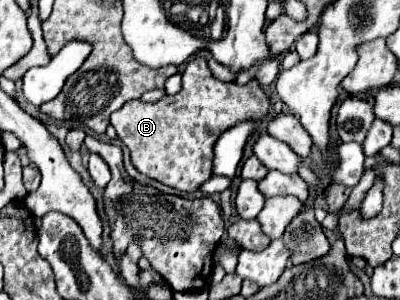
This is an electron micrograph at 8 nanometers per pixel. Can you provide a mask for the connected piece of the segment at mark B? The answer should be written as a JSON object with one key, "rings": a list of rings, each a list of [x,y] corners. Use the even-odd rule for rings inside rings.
{"rings":[[[196,56],[188,62],[182,76],[182,90],[176,96],[152,104],[130,100],[112,114],[110,124],[128,146],[132,164],[138,172],[180,192],[194,192],[212,176],[212,148],[218,136],[242,120],[262,120],[268,108],[268,96],[258,82],[250,80],[244,86],[218,82],[210,74],[206,60]]]}

